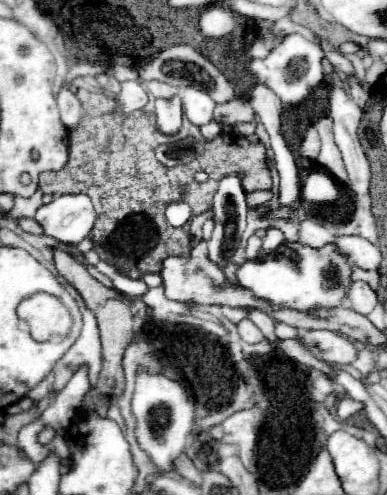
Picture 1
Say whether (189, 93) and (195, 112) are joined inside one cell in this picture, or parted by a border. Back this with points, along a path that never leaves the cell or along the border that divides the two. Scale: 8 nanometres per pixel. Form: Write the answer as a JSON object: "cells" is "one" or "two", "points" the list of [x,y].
{"cells":"one","points":[[191,103]]}

